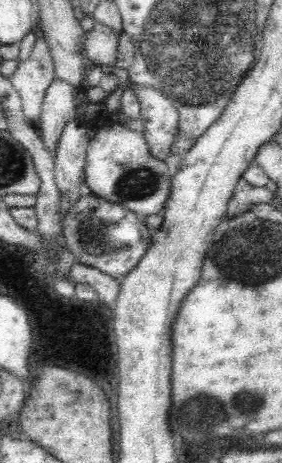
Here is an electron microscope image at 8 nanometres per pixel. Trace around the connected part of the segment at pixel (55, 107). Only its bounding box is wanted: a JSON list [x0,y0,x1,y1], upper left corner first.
[35,78,75,157]

